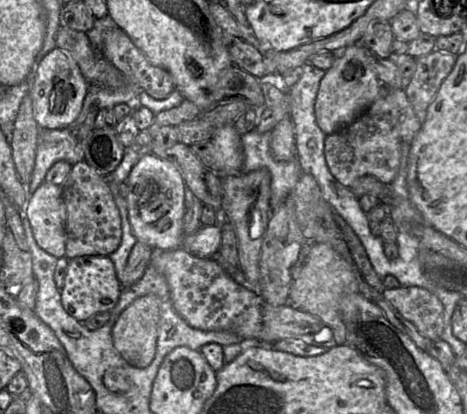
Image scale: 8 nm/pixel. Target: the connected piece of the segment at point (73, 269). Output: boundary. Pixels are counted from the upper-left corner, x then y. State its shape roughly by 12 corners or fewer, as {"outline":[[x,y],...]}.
{"outline":[[109,256],[70,259],[61,290],[80,323],[111,311],[122,287]]}

